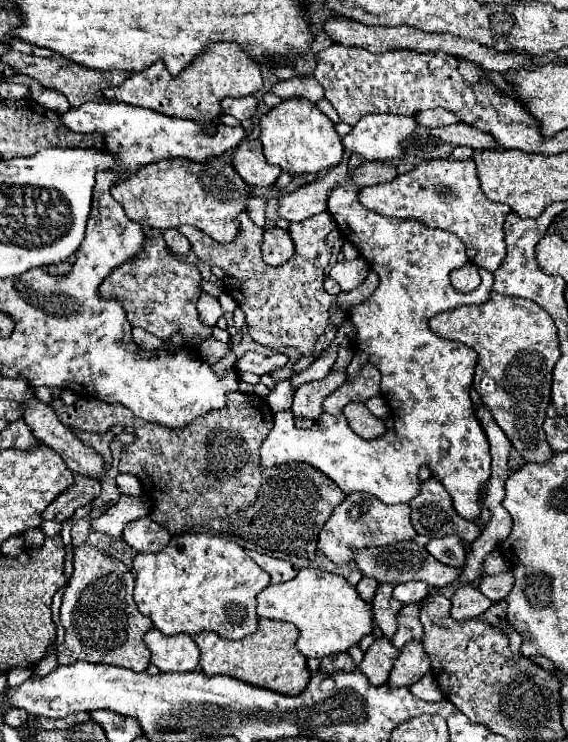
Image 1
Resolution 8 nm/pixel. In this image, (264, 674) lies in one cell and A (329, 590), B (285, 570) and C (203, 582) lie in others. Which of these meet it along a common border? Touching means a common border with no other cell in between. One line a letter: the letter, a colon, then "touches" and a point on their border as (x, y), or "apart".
A: touches (295, 626)
B: apart
C: touches (228, 638)

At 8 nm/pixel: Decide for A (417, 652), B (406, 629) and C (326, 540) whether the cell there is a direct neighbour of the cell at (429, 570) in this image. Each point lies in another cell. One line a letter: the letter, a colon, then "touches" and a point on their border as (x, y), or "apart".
A: apart
B: apart
C: touches (379, 546)

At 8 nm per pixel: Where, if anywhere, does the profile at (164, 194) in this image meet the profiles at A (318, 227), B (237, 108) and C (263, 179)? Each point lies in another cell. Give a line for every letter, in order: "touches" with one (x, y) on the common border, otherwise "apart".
A: touches (210, 236)
B: apart
C: touches (241, 176)

